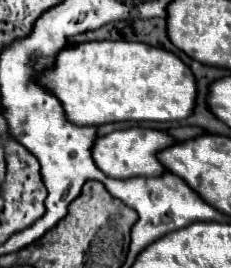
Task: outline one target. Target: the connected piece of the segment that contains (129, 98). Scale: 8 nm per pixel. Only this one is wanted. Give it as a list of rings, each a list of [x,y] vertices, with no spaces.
[[[96,40],[62,48],[50,70],[42,70],[36,76],[36,84],[56,96],[66,118],[80,126],[100,126],[124,120],[184,120],[192,114],[196,98],[194,74],[176,54],[126,40]]]

